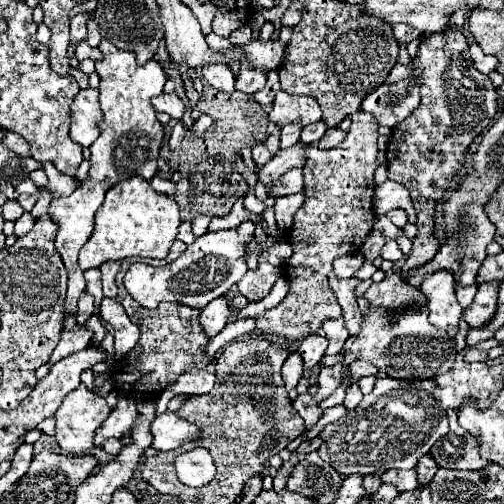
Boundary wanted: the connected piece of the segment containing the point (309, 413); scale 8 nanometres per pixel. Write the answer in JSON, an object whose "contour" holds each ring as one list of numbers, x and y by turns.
{"contour":[[304,393,304,395,298,395,296,403,294,403,294,409,300,413,300,417,304,419,306,423,306,429,312,429,318,419,322,417,322,409,318,405,318,401,310,395,310,393]]}

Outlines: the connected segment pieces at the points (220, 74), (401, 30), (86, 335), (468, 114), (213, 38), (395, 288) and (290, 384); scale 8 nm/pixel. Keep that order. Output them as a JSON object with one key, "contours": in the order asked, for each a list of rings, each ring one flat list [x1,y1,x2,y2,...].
{"contours":[[[224,63,204,65,204,67,202,67,202,75,204,75,204,79,206,79,214,89,228,91,228,93,232,93,232,91,236,89,236,87,234,87,234,73,232,73,230,67,224,65]],[[400,23,400,25,394,25,394,35,396,35,398,43,410,43,412,39,420,37,420,31,418,29,412,29,410,25]],[[76,325,72,331,64,329,62,331,62,339,58,341,52,357,50,357,50,365,54,365,56,361,68,357,70,353,82,351,90,345,90,339,94,337,94,331,90,331,86,325]],[[452,29,450,33,436,33,420,43,414,61,414,75,420,77,422,99,418,109,396,125,388,139,388,179,410,191,418,215,418,235,414,239,412,253,402,267,402,277,408,277,410,269,428,263,436,255,440,247,440,241,434,239,432,233,436,203,450,189,452,179,462,171,472,141,492,125,498,111,498,91,488,75,476,71,466,47,468,41,458,29]],[[211,32,206,36,206,42,211,49,216,51,222,51,233,47,233,44,231,44,228,39,222,38,214,32]],[[388,273,384,281,372,283,372,287,364,293,368,303,384,307,384,309,406,309,408,305,426,305,426,297,420,289,408,285,400,275]],[[294,351,294,353,290,353,290,357,286,359,286,363,282,367,282,379,284,379,286,391,290,391,290,389,294,389,298,385,302,373,304,373,304,365,300,361,300,353]]]}

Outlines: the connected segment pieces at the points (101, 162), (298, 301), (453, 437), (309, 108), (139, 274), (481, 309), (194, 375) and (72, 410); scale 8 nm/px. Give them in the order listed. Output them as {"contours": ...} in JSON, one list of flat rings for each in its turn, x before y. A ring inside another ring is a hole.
{"contours":[[[102,39,100,51,104,53,104,57,96,61,96,73,100,75,98,103,100,103,104,119,98,125,100,129,98,139,90,145,90,153,92,153,90,171,88,171,88,177,74,189,70,197,54,199,50,203,52,221,58,225,54,245,68,271,68,295,66,295,66,305,64,305,68,313,76,313,78,297,86,287,82,269,78,265,78,251,90,239,94,231,94,215,104,201,106,189,134,175,140,175,146,181,152,179,158,171,156,159,158,159,158,151,164,139,162,125,158,123,156,111,150,105,150,99,160,95,166,83,166,73,160,67,160,63,152,59,148,61,148,65,140,67,136,65,134,53,120,51,106,39]],[[356,111,350,115,352,125,346,139,328,151,318,147,308,147,308,161,304,171,304,195,306,201,294,217,294,225,286,231,292,239,294,255,288,261,286,279,290,283,288,295,274,309,266,309,256,319,256,329,276,335,290,345,306,335,316,333,322,323,330,317,340,317,342,309,328,285,328,273,332,271,332,261,336,257,358,253,364,237,372,231,374,211,374,171,378,167,378,121,372,113]],[[450,411,448,419,450,431,444,437,440,437,440,441,436,441,430,449,434,461,446,469,466,469,466,471,484,469,488,461,480,457,478,441,458,425,456,411]],[[284,91,276,93,274,107,268,115,270,125,288,125,288,123,298,123,298,125,308,125,316,123,322,119,320,105,314,97,304,97,304,95,288,95]],[[244,221,238,229,206,233,198,237,176,261,164,267,134,263,124,275,124,285,142,307,154,309,162,301,174,301,204,309,212,299,224,295,232,285,236,285,248,271,246,249,254,237,254,229,252,221]],[[486,283,484,287,478,287,478,293,470,307,464,309,464,321,470,327,484,327,496,313,496,297,498,289,492,283]],[[206,365,204,369,190,369,180,375,174,385,166,388,156,399,156,413,159,415,167,410,169,401,176,395,206,395,214,387,214,365]],[[86,385,76,387,64,397,58,413,54,415,58,419,58,445,68,449,72,455,90,449,94,445,96,429,104,423,110,411,112,409,106,399,88,391]]]}

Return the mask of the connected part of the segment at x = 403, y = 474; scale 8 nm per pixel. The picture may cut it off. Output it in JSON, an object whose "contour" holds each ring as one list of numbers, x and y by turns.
{"contour":[[388,469,386,473,382,473,382,481,384,483,392,483,396,485,396,489,402,493,402,491,412,491,418,487,416,483,416,469,410,469,410,471,402,471,402,469]]}

